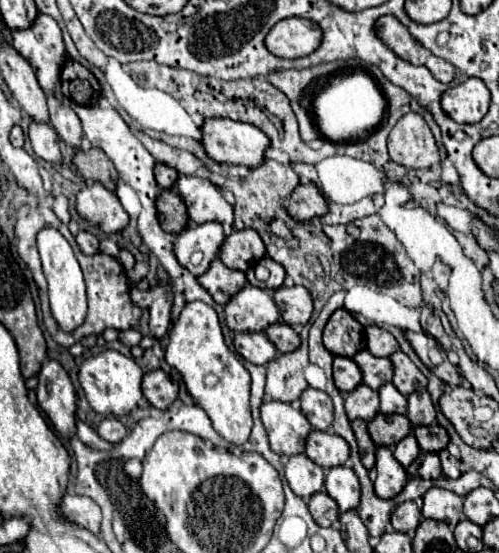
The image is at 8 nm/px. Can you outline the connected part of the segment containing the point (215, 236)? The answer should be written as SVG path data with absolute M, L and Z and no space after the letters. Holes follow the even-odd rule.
M189 221L189 225L177 235L177 241L175 241L173 249L175 249L177 261L185 269L189 269L195 277L199 277L199 275L207 273L211 261L215 257L219 257L221 243L225 243L225 233L223 233L223 227L219 223L203 223L203 225L197 225L197 223ZM195 251L203 251L205 253L203 263L197 265L197 267L189 263L189 257Z

